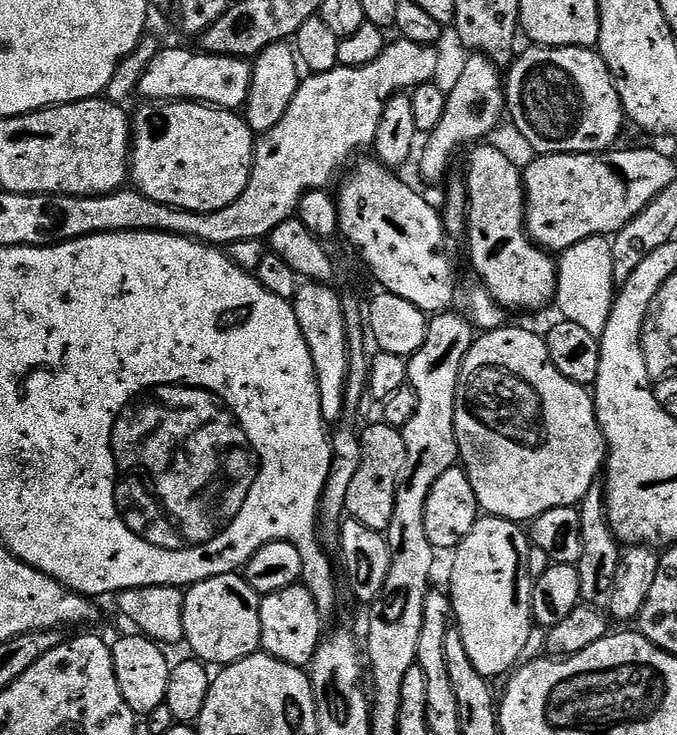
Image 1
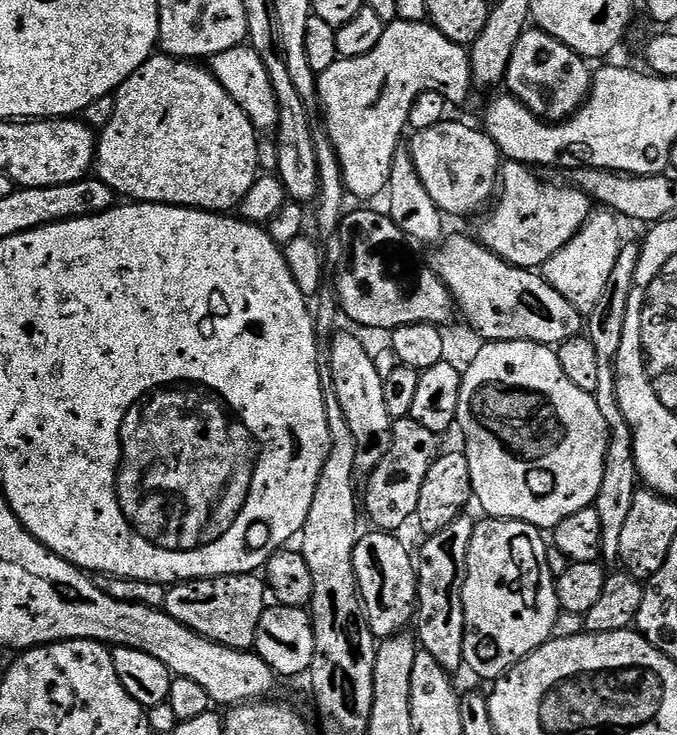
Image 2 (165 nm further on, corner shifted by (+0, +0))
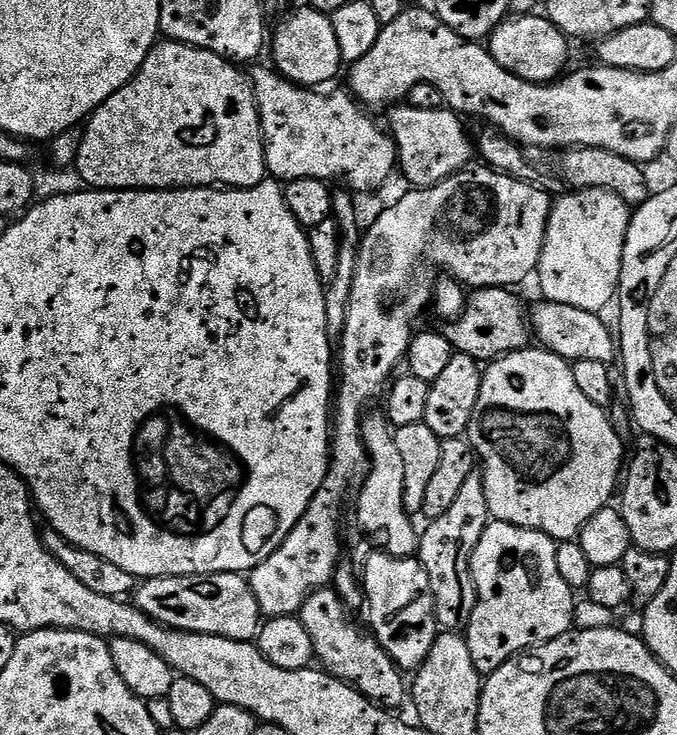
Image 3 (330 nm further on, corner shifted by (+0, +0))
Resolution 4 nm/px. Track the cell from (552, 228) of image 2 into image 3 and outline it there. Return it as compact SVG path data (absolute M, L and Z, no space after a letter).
M469 166L464 171L454 174L450 178L446 178L442 182L438 182L429 188L421 188L419 190L408 190L401 200L396 200L372 225L367 225L366 231L363 233L359 249L356 254L356 273L354 274L354 286L350 290L350 302L346 308L346 326L344 333L338 337L338 391L334 396L334 435L330 440L330 463L328 473L324 479L324 487L318 490L318 494L314 494L314 498L310 502L310 506L306 510L306 514L302 514L302 518L294 526L294 530L290 530L290 534L286 538L286 542L282 542L282 546L278 546L278 550L274 550L274 554L270 554L270 558L266 558L266 562L262 562L256 568L253 568L250 573L250 583L254 590L254 598L258 598L258 606L260 607L260 615L264 618L275 618L277 616L296 616L300 608L306 602L306 598L311 592L316 592L319 588L329 587L333 583L337 568L342 563L340 557L340 519L344 516L344 499L348 496L348 491L357 483L358 477L365 471L368 462L368 451L364 449L364 439L360 433L362 417L369 411L370 406L376 399L383 397L386 392L386 385L393 379L396 367L405 363L408 355L408 347L414 335L414 327L412 323L423 314L432 302L432 286L434 283L433 273L424 272L424 264L429 264L432 268L440 268L441 273L453 276L455 280L467 286L469 289L477 288L507 288L511 289L512 284L520 284L528 275L535 273L540 267L540 255L542 254L542 246L546 238L546 226L548 219L552 213L554 203L553 197L544 189L536 187L534 184L527 184L524 180L515 180L513 176L507 176L504 172L498 172L494 168L487 166Z

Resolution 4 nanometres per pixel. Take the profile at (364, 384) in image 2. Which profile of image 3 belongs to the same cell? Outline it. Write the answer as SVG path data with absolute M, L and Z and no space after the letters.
M369 411L363 417L360 433L364 439L364 449L368 451L366 471L359 485L360 497L356 500L356 524L360 532L372 543L373 549L390 556L417 555L420 546L418 528L412 525L413 517L404 505L404 476L402 453L398 451L396 433L383 411Z

